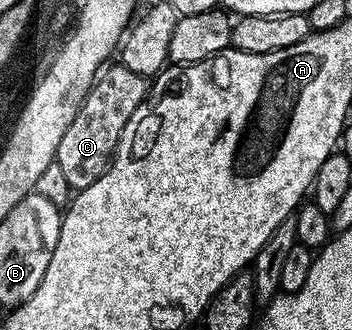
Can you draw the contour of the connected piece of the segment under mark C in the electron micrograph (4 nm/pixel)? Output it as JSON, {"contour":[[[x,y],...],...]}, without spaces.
{"contour":[[[120,62],[110,63],[98,75],[71,126],[67,126],[59,142],[55,162],[63,169],[69,186],[82,189],[91,186],[91,182],[99,182],[101,175],[113,163],[113,157],[116,156],[117,147],[123,138],[123,130],[127,122],[131,122],[131,114],[135,114],[135,110],[139,110],[139,106],[145,103],[150,87],[150,77],[134,74]]]}

